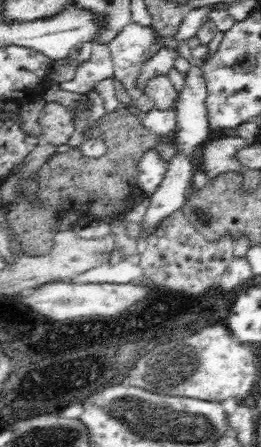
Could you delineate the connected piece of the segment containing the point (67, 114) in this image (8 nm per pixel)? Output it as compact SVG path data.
M56 101L46 103L39 123L44 132L41 140L57 146L68 143L75 128L71 110Z

